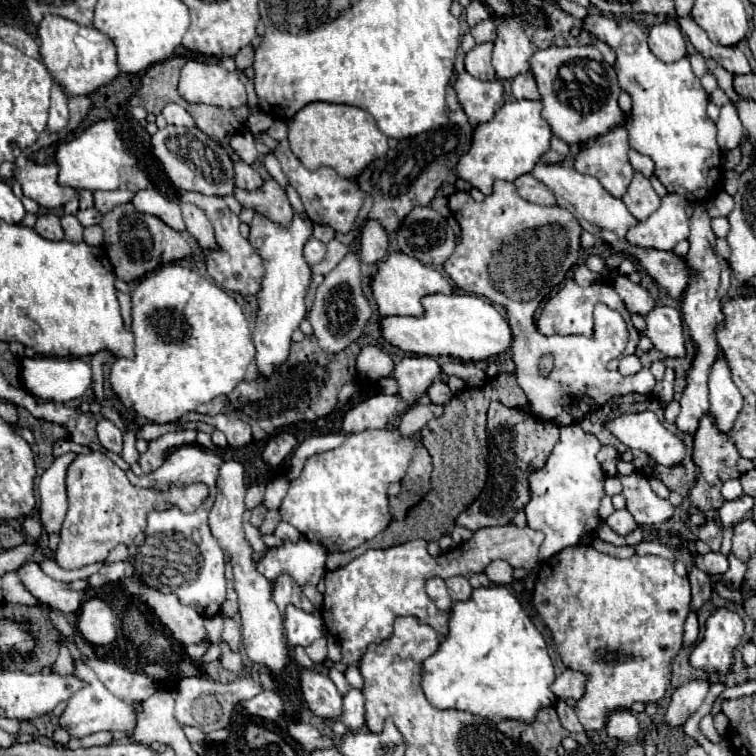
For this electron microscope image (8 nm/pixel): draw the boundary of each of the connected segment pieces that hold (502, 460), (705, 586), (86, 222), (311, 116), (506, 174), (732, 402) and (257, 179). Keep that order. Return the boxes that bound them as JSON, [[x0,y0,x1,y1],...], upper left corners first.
[[456,401,558,531],[688,565,712,611],[76,207,100,227],[288,103,388,181],[456,101,552,195],[710,355,742,435],[234,161,264,191]]

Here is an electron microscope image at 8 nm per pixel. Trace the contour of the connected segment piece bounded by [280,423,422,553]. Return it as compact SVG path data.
M388 423L384 429L352 433L342 447L308 457L302 475L290 483L288 495L280 505L282 519L292 523L308 541L322 545L328 553L350 551L370 541L392 521L388 485L404 479L418 443L422 443L420 431L404 437Z

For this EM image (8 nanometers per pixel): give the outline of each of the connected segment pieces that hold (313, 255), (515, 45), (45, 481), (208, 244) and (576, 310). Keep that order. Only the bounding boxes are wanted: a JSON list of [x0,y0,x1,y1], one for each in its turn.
[[304,237,326,265],[494,17,534,79],[38,453,76,535],[182,203,218,251],[536,279,640,349]]

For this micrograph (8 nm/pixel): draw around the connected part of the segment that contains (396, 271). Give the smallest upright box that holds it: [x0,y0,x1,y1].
[372,253,454,317]

